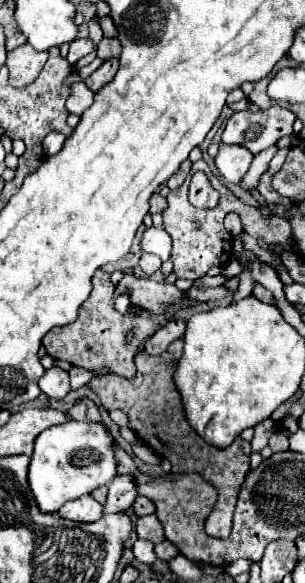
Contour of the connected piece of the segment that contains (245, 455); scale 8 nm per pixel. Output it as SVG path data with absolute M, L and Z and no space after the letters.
M176 339L160 357L150 357L142 351L134 359L136 361L134 379L104 375L104 377L92 379L90 387L98 393L106 409L122 409L124 413L128 413L130 429L134 429L136 435L146 445L150 445L160 457L170 459L172 473L200 473L206 481L218 487L220 491L218 503L205 521L205 531L212 537L228 539L234 517L234 505L238 497L238 487L242 485L242 479L250 469L250 443L244 441L242 437L236 437L232 445L228 445L226 449L220 449L206 443L192 429L192 425L186 423L182 397L174 385L174 371L176 371L178 359L182 357L182 347L184 347L184 341Z

